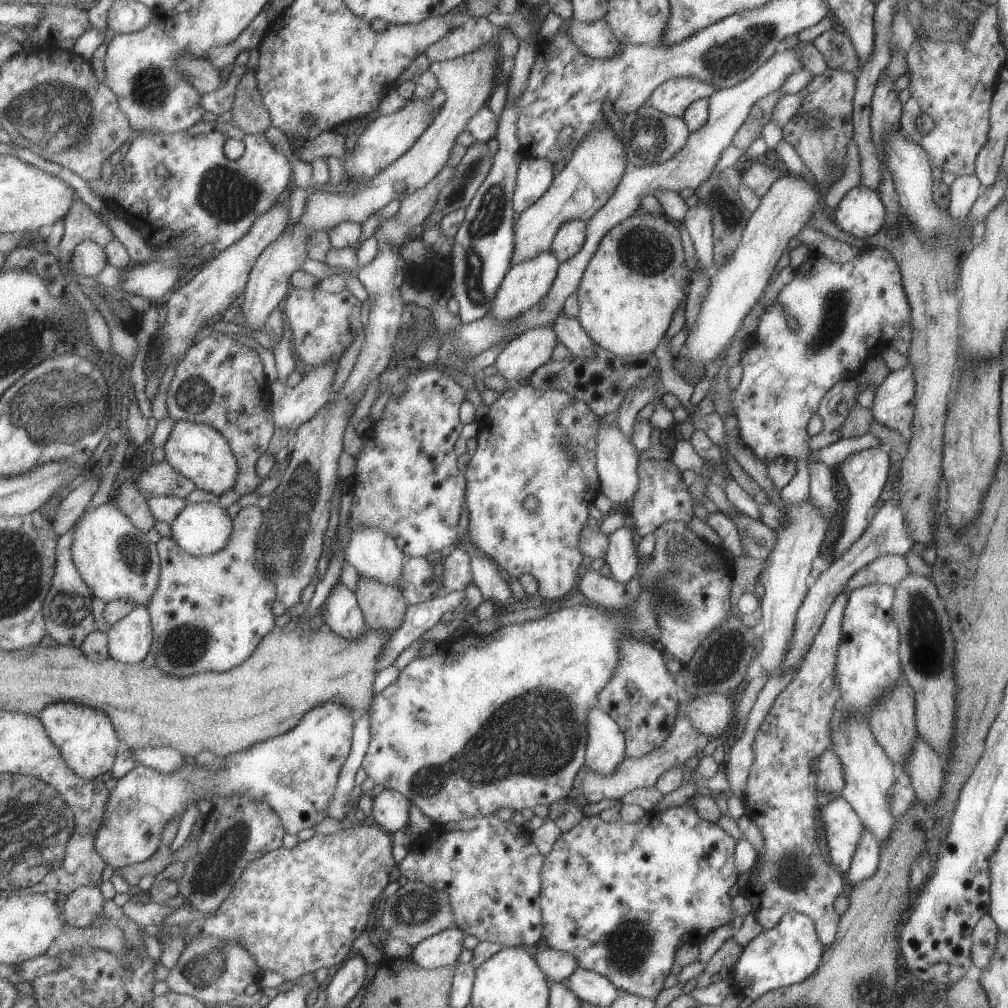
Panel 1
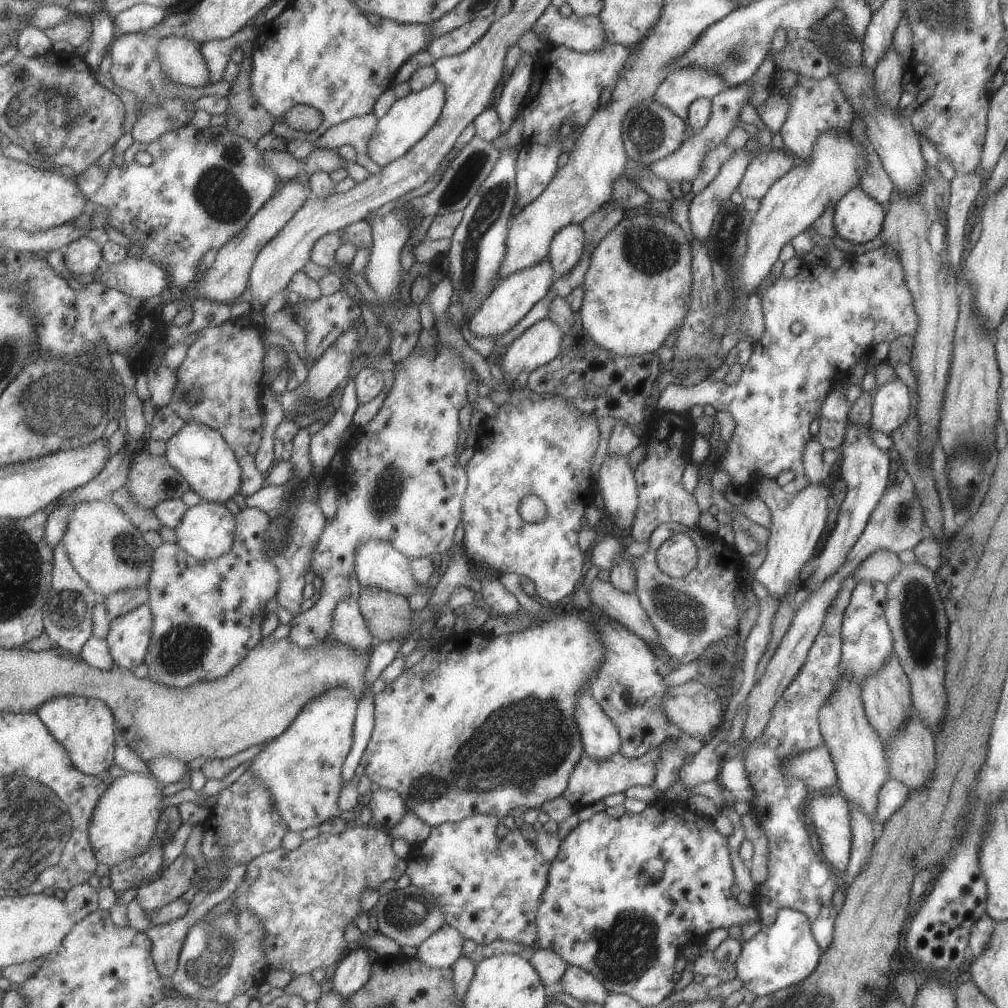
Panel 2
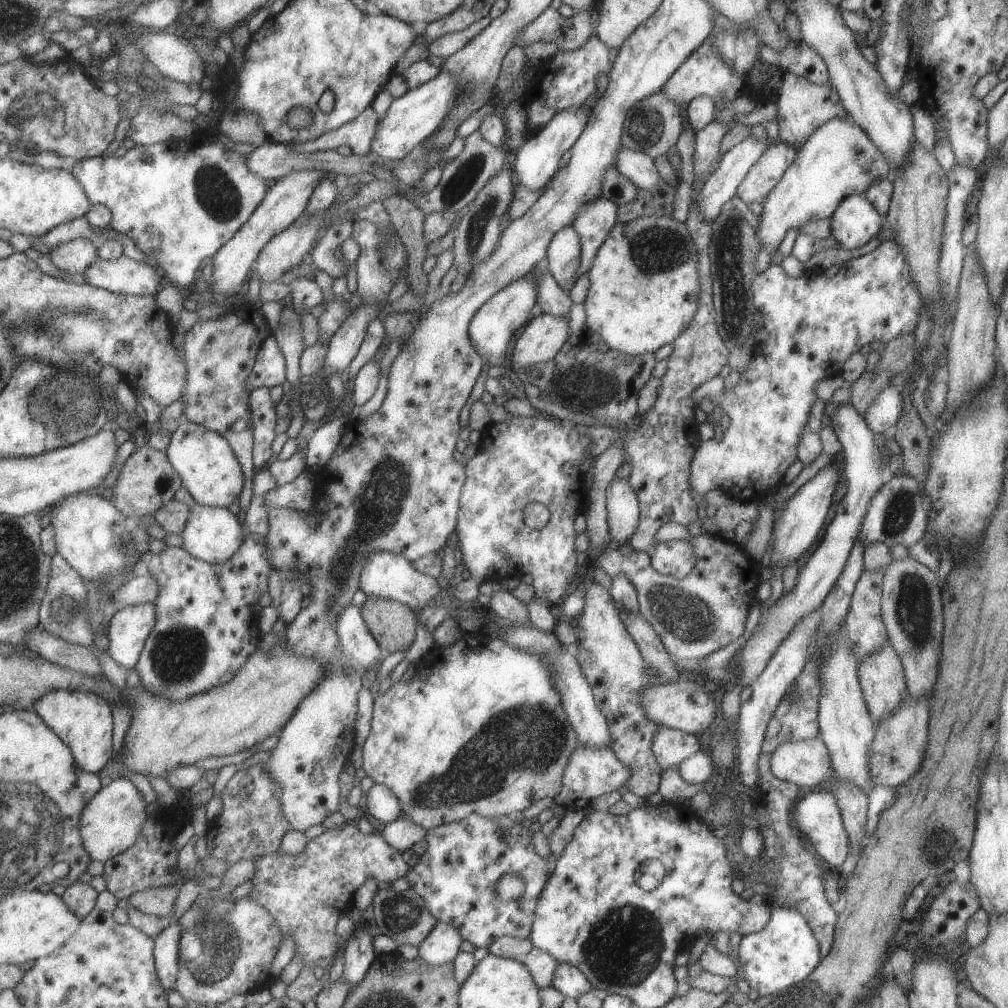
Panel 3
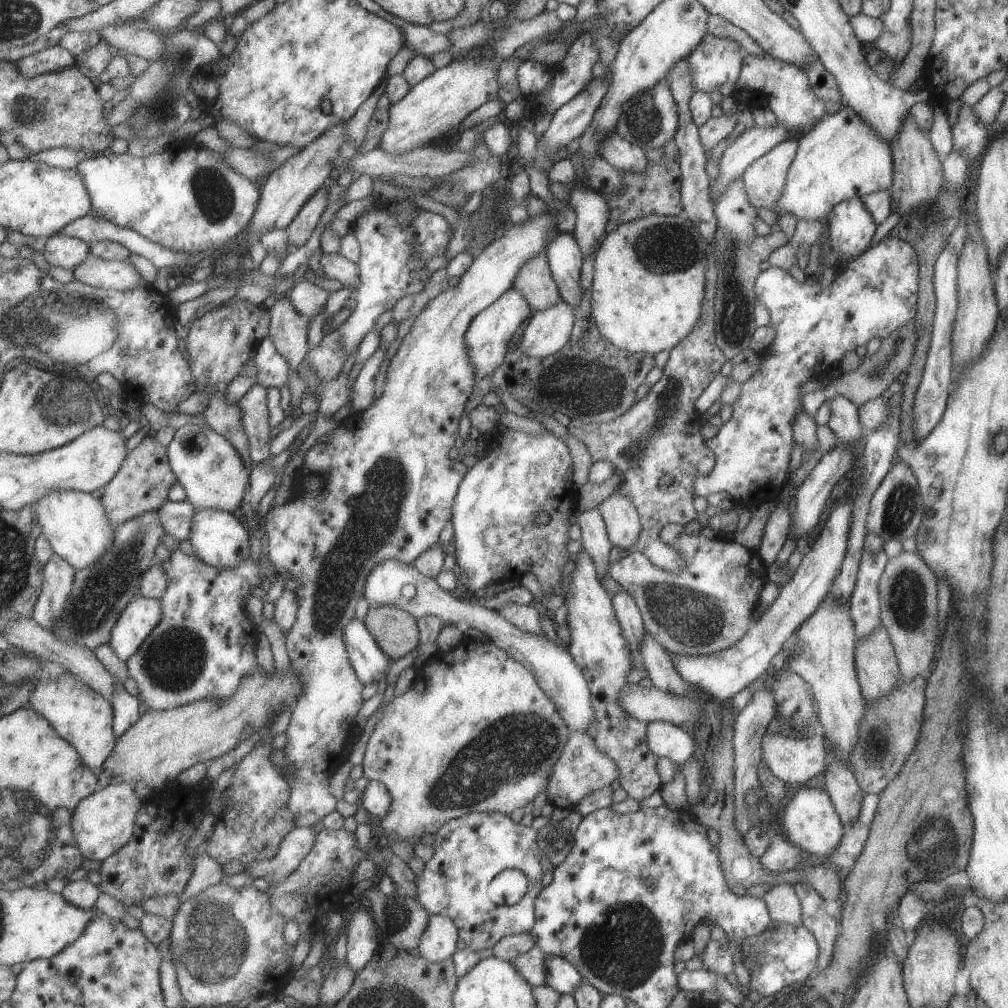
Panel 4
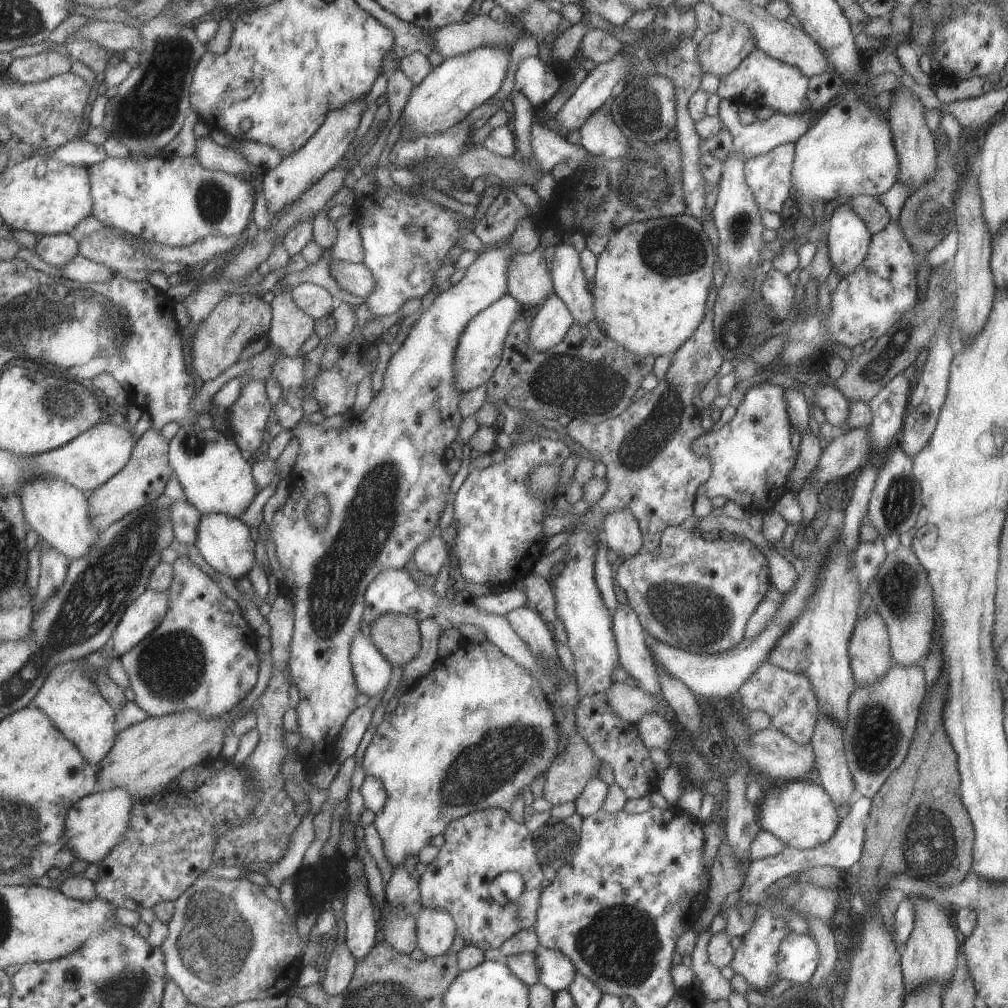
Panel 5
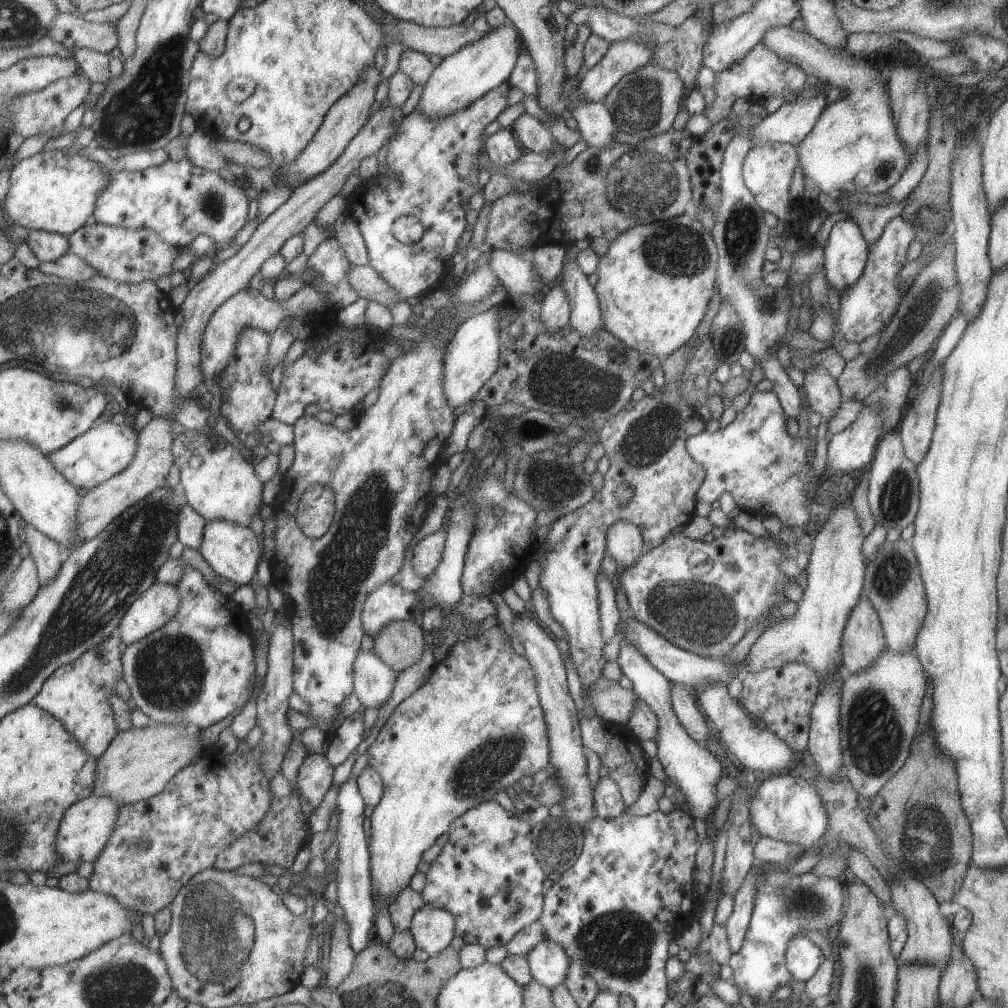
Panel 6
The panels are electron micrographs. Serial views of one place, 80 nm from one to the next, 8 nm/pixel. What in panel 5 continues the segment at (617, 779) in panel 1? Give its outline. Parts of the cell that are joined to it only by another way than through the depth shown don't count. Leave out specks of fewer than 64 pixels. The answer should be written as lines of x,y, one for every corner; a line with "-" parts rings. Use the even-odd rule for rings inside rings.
577,732
572,735
565,748
561,754
554,758
554,761
544,773
542,797
552,806
563,804
564,802
574,802
585,784
593,778
591,775
595,775
597,778
597,769
601,763
595,758
591,749
584,743
584,740

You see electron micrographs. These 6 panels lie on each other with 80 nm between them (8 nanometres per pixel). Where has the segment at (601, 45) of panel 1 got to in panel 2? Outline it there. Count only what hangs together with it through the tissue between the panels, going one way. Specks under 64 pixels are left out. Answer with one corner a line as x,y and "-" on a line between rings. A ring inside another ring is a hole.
551,4
537,17
530,29
537,36
547,38
550,46
561,45
581,54
607,42
597,15
578,17
572,12
564,17

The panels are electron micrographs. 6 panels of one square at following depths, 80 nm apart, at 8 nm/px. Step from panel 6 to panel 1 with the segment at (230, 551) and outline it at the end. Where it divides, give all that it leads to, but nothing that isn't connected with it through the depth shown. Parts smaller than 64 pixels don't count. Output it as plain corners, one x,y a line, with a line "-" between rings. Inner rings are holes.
187,503
183,512
174,520
171,525
173,538
192,555
206,557
221,552
230,543
234,531
234,518
229,516
226,508
219,506
219,503

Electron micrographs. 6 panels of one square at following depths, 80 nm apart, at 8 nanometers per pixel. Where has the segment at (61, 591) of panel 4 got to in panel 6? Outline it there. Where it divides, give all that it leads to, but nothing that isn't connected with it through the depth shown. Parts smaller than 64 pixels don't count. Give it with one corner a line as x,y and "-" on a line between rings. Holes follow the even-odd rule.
25,522
25,542
30,550
29,554
35,559
38,566
40,583
48,585
55,577
58,577
61,567
71,552
61,546
50,536
43,534
35,525

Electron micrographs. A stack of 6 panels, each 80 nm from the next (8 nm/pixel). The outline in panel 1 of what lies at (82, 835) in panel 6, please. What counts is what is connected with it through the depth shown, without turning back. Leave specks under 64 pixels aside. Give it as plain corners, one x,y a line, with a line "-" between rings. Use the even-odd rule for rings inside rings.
338,702
319,704
309,710
293,729
257,743
250,749
239,751
225,769
214,773
207,772
205,768
195,764
186,764
180,773
163,774
139,763
129,774
117,780
115,788
110,792
102,828
96,838
99,854
106,860
106,864
115,870
149,860
161,844
161,832
167,820
171,820
175,815
181,817
189,804
202,800
195,796
202,792
206,792
206,800
213,803
219,797
242,797
249,793
256,801
271,805
271,810
278,814
287,833
296,835
305,828
312,828
326,817
330,798
334,796
336,789
339,769
350,751
355,717
348,706
340,705

